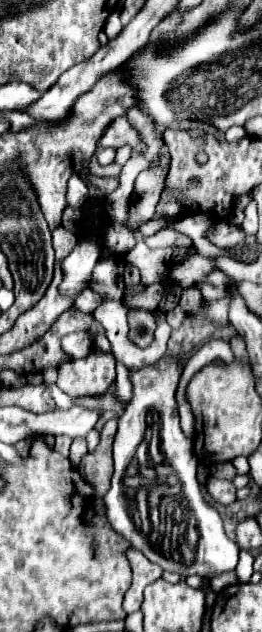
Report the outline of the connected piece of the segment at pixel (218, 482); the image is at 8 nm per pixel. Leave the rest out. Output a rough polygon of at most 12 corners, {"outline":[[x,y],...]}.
{"outline":[[210,477],[206,489],[220,505],[236,501],[232,481]]}

